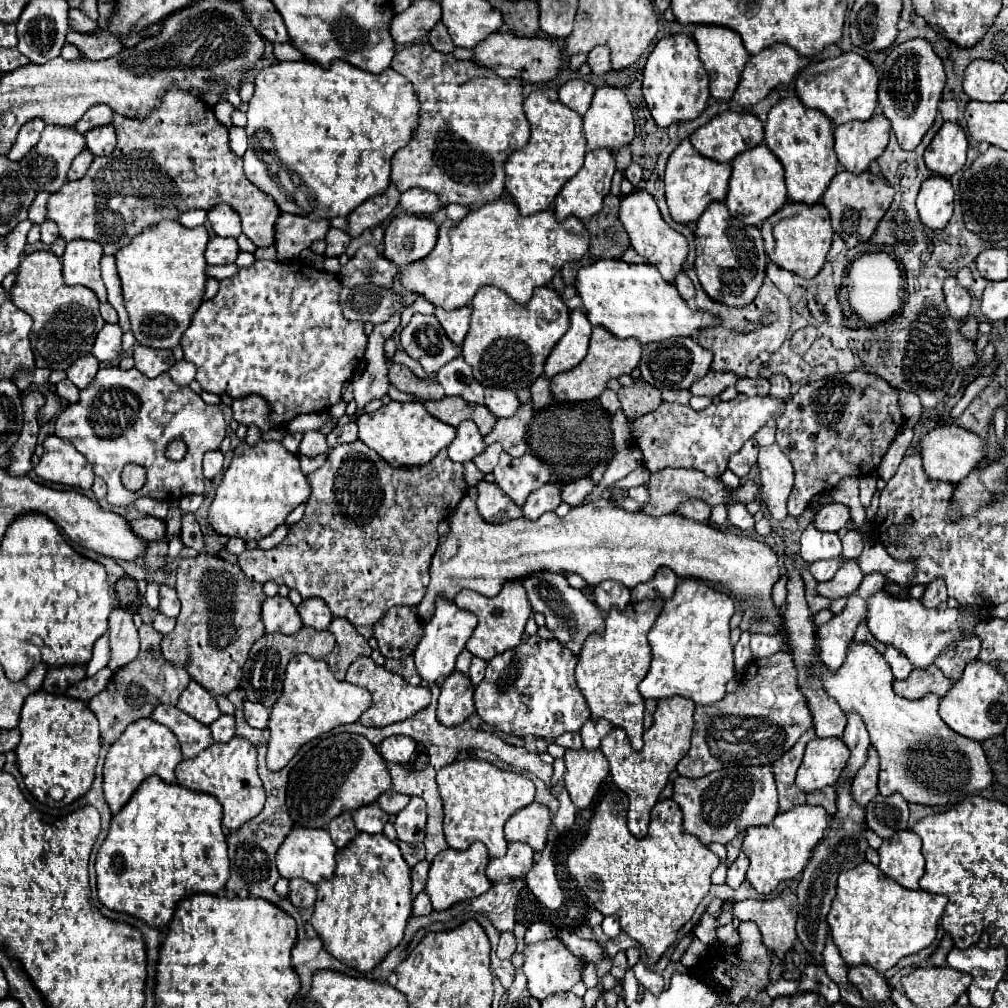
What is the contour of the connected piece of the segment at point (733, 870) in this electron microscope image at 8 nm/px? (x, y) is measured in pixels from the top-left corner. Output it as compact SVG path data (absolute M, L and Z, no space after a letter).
M741 852L739 856L737 856L737 860L729 866L729 870L727 870L727 884L731 886L731 888L739 888L741 886L741 882L745 880L745 870L747 870L747 856Z

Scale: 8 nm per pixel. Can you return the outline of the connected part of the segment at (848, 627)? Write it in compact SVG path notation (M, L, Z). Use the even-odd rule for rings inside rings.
M869 574L865 576L863 584L855 594L847 598L847 608L833 616L827 624L817 628L817 646L819 658L827 670L837 670L845 662L845 654L849 652L849 642L853 642L857 624L867 618L865 614L865 600L879 592L885 584L883 574Z

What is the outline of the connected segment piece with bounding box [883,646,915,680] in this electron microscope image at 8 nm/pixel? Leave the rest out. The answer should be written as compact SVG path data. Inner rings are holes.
M887 646L883 658L885 658L885 662L891 666L893 676L899 678L899 680L903 680L903 678L915 668L915 666L909 662L909 658L905 658L905 654L899 652L895 646Z

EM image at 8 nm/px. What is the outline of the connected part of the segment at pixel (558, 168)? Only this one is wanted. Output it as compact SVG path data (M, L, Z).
M547 86L535 88L525 98L525 114L531 122L531 138L521 150L515 150L507 158L505 188L513 196L519 212L523 216L531 216L535 212L553 208L555 196L563 184L581 170L585 158L585 134L581 116L561 104L557 90Z

